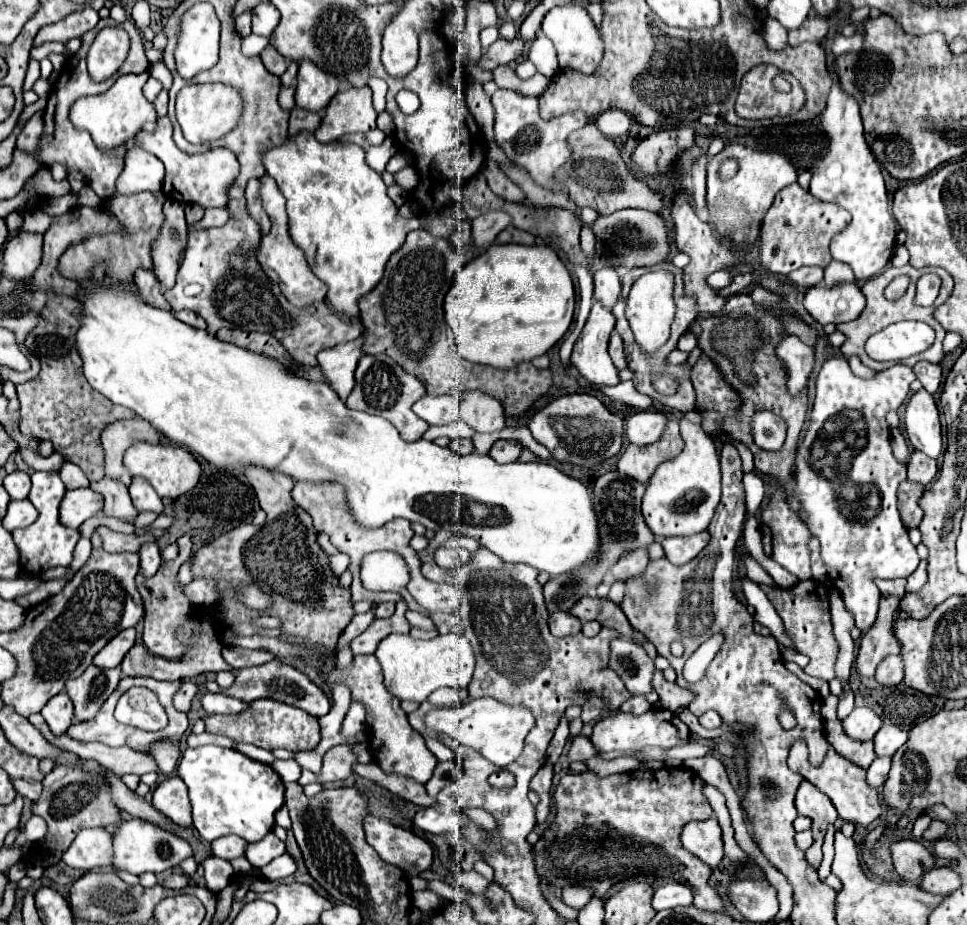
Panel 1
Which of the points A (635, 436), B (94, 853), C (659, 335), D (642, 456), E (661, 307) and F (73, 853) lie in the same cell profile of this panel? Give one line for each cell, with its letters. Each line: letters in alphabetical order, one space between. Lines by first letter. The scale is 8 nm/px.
A
B F
C E
D

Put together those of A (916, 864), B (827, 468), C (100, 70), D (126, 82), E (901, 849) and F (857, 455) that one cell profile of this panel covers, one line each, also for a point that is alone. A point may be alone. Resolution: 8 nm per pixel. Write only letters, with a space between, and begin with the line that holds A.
A E
B F
C
D

